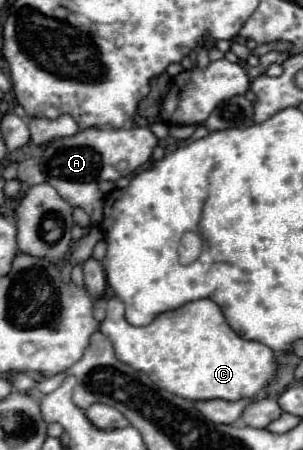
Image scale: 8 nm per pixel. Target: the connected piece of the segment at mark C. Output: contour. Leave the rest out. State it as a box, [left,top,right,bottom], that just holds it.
[100,296,276,402]

